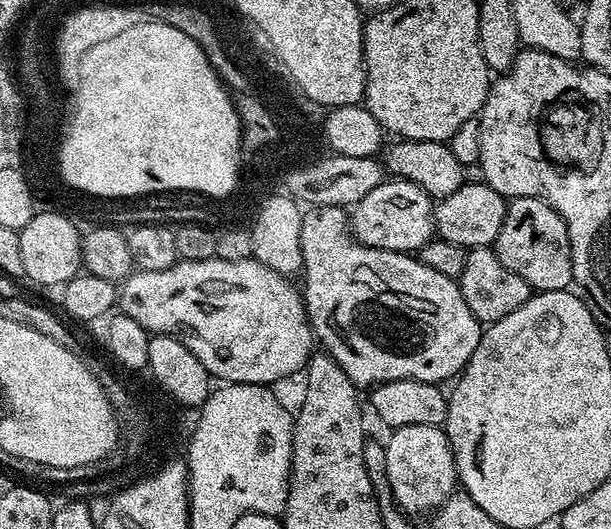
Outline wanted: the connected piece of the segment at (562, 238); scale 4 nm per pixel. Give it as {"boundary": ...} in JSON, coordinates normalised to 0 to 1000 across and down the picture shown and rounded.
{"boundary":[[[838,374],[827,401],[827,423],[807,459],[812,484],[833,507],[846,514],[853,529],[867,537],[871,550],[926,548],[938,533],[938,491],[931,439],[925,416],[887,374]]]}

